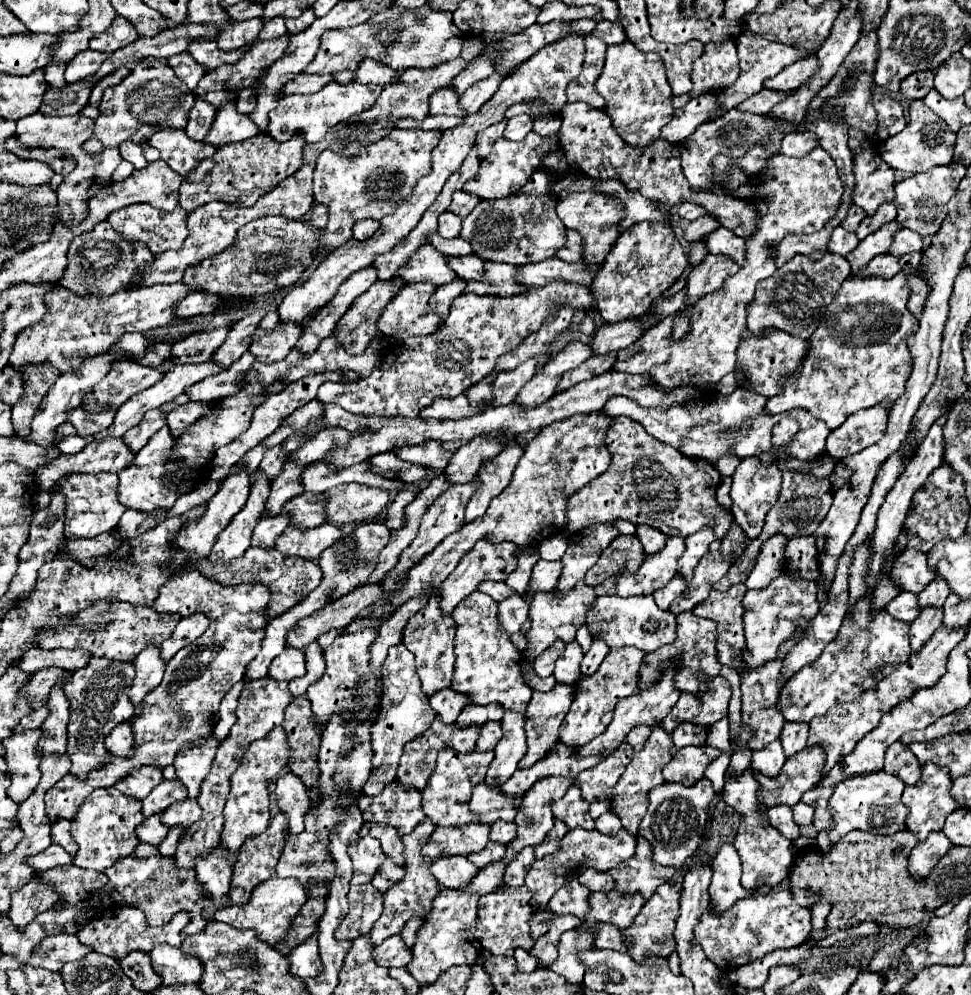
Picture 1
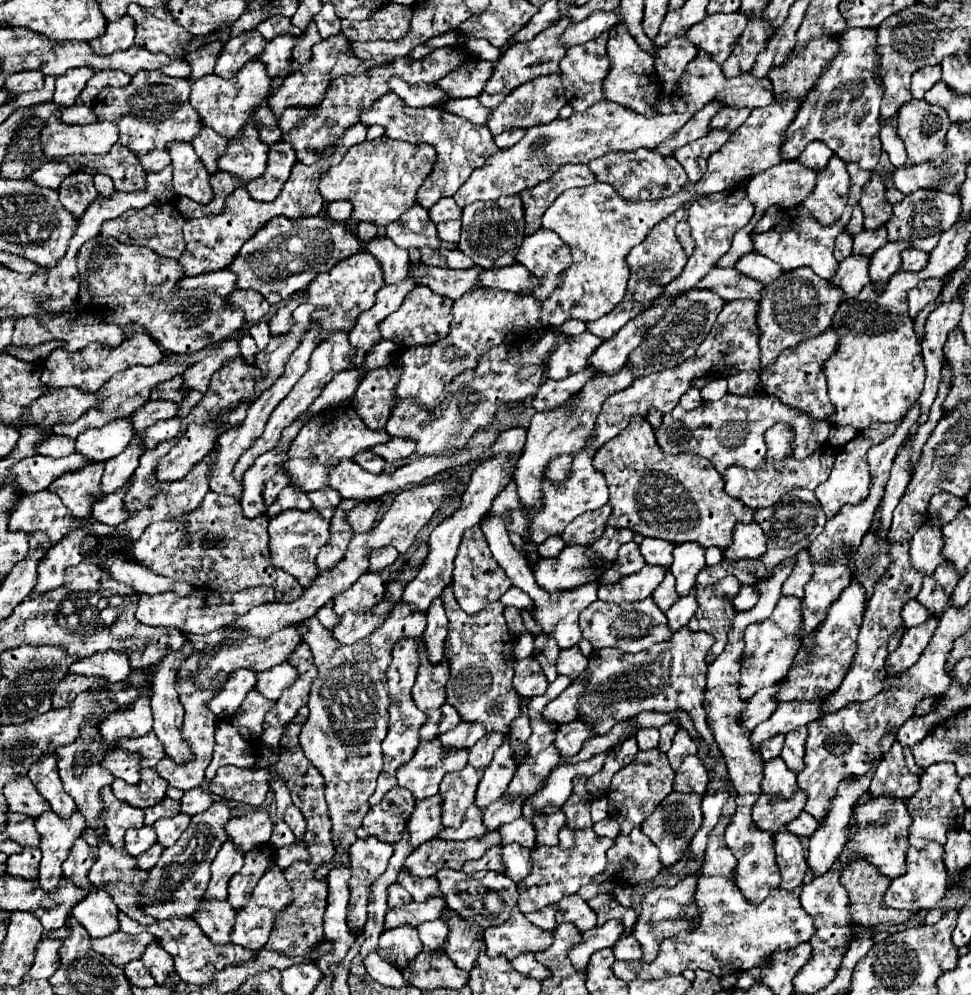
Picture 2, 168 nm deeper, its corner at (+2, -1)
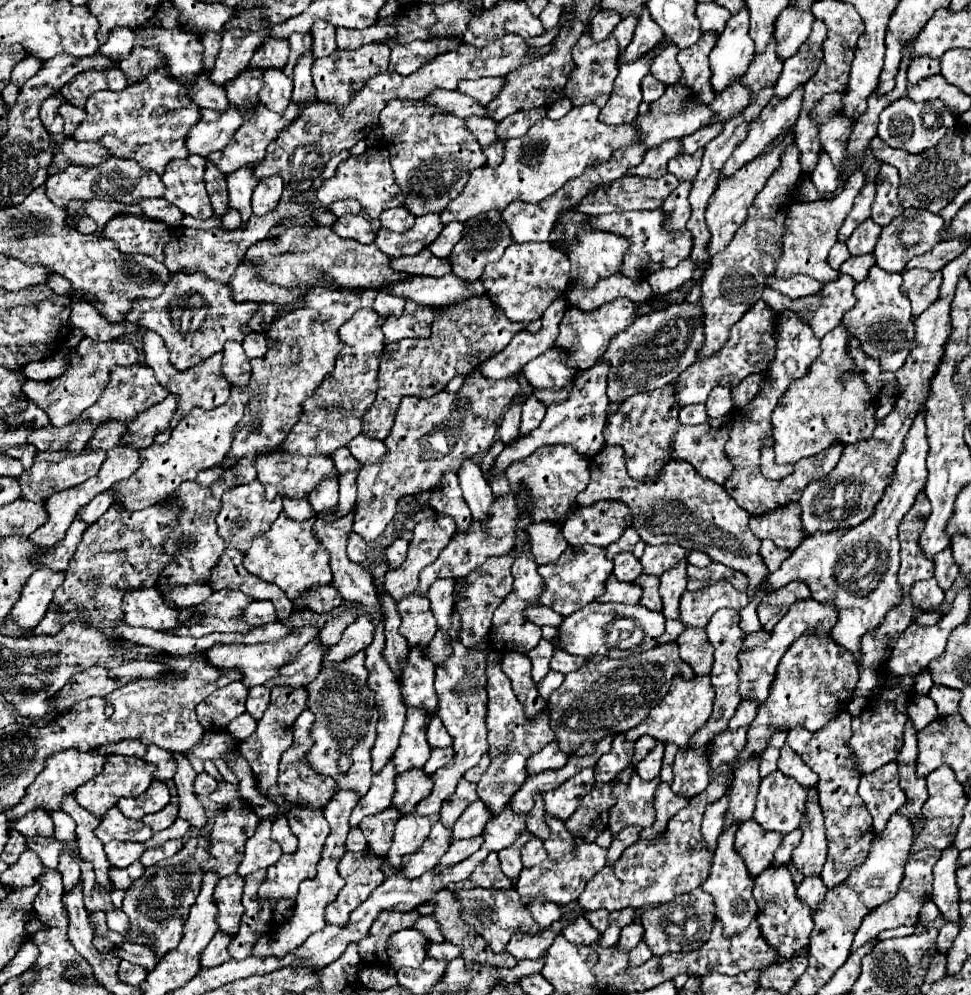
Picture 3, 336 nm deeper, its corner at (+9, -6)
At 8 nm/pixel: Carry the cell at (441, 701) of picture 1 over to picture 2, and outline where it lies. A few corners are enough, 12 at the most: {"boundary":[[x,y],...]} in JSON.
{"boundary":[[448,703],[442,707],[440,733],[460,723],[458,711]]}

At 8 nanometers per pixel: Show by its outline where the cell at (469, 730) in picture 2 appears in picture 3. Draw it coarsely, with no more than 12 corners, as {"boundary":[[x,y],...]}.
{"boundary":[[453,746],[433,748],[423,766],[427,774],[435,774],[453,758]]}

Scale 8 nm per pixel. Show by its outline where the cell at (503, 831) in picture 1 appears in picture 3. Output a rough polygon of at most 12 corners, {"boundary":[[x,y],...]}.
{"boundary":[[537,836],[521,848],[527,868],[547,858],[543,842]]}

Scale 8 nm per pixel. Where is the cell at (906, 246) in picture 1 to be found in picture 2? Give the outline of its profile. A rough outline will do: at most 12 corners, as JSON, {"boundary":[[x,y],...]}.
{"boundary":[[886,243],[870,259],[870,281],[884,287],[906,243]]}

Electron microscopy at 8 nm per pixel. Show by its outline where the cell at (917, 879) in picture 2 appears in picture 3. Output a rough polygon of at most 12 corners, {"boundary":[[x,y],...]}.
{"boundary":[[937,848],[909,854],[899,892],[863,918],[851,952],[879,932],[917,926]]}

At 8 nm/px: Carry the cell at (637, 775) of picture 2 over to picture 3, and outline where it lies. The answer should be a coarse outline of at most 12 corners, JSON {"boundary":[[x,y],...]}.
{"boundary":[[633,772],[613,786],[609,830],[647,828],[655,820],[659,778]]}

